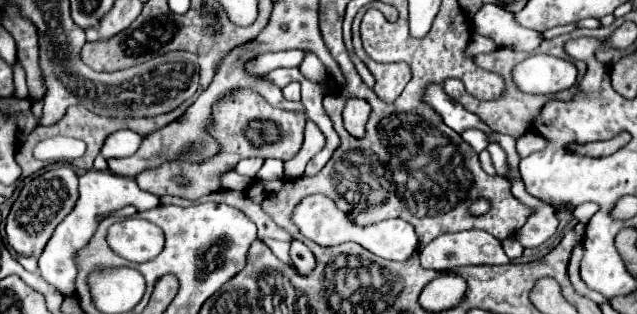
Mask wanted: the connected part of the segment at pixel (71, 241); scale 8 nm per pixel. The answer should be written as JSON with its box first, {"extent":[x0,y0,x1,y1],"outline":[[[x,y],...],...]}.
{"extent":[40,171,160,295],"outline":[[[88,171],[86,175],[80,177],[80,199],[74,207],[74,211],[64,219],[64,225],[58,227],[44,247],[44,253],[40,255],[40,275],[56,287],[62,295],[72,295],[74,293],[74,281],[76,281],[76,265],[74,265],[74,253],[88,243],[88,239],[94,235],[98,221],[96,215],[106,215],[112,213],[124,205],[133,205],[138,211],[143,212],[156,207],[160,199],[148,191],[142,191],[134,179],[126,179],[120,175],[114,175],[110,171]]]}

